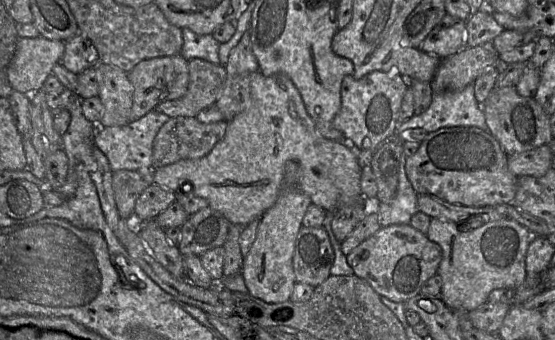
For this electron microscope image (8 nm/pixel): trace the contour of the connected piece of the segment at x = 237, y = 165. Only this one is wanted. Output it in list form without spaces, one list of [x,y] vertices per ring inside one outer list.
[[[259,70],[251,75],[251,88],[250,88],[250,104],[245,111],[238,114],[232,120],[227,121],[225,135],[223,138],[213,147],[213,149],[204,157],[198,159],[185,159],[178,162],[154,168],[152,181],[154,184],[162,187],[164,190],[170,190],[174,193],[183,192],[183,186],[185,184],[191,184],[192,193],[195,196],[202,197],[208,201],[208,207],[220,213],[226,218],[231,225],[247,226],[256,219],[260,219],[261,216],[270,209],[276,202],[277,198],[281,194],[284,188],[284,178],[286,172],[287,163],[297,163],[299,166],[299,179],[296,187],[307,194],[314,205],[323,208],[327,212],[335,212],[339,206],[345,206],[347,203],[352,203],[358,198],[362,197],[362,191],[360,188],[360,175],[361,168],[358,164],[358,160],[352,150],[344,143],[331,140],[323,137],[319,131],[317,131],[312,118],[307,113],[302,97],[293,84],[293,82],[285,75],[275,74],[271,76],[263,75]]]

